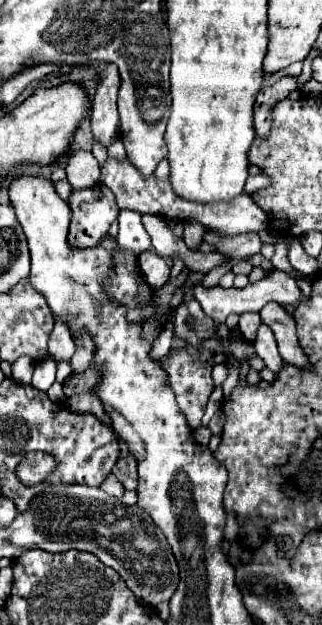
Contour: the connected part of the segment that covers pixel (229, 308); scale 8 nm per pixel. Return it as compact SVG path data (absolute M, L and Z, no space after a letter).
M272 270L272 272L268 272L260 282L256 282L256 284L246 284L244 288L228 288L228 290L224 290L224 288L220 288L220 286L204 288L202 284L198 284L198 286L194 288L194 298L198 300L198 304L202 306L202 310L204 310L206 316L210 316L212 320L216 320L216 322L222 324L222 322L228 318L228 314L232 314L232 312L236 312L236 314L260 312L262 306L268 304L270 300L274 300L274 302L278 302L278 304L282 304L282 306L288 306L288 304L294 306L296 302L302 300L302 294L300 294L298 284L296 284L296 280L294 280L292 274L282 272L282 270Z

